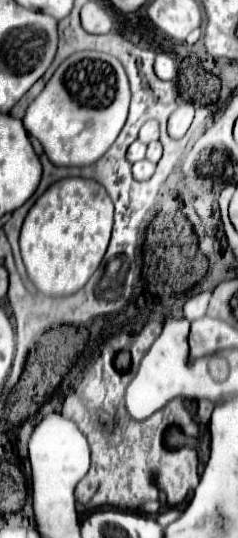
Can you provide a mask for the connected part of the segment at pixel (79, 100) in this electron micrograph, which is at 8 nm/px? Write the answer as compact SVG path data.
M80 51L56 69L42 93L26 109L22 123L42 143L44 153L54 165L84 167L96 163L116 141L128 117L128 103L130 87L122 63L108 53Z

